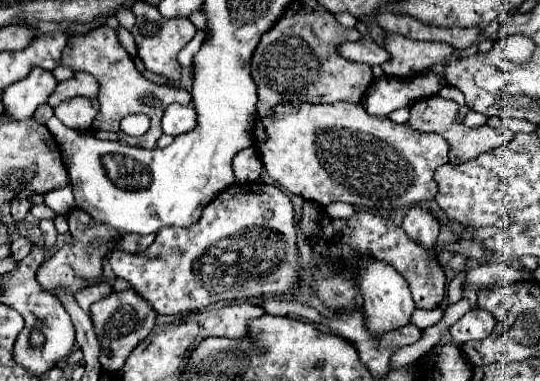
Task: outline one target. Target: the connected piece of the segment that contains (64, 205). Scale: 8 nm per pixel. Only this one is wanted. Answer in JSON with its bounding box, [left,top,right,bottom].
[44,185,76,215]

